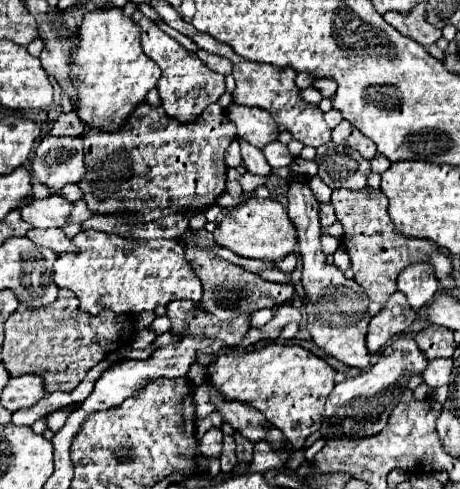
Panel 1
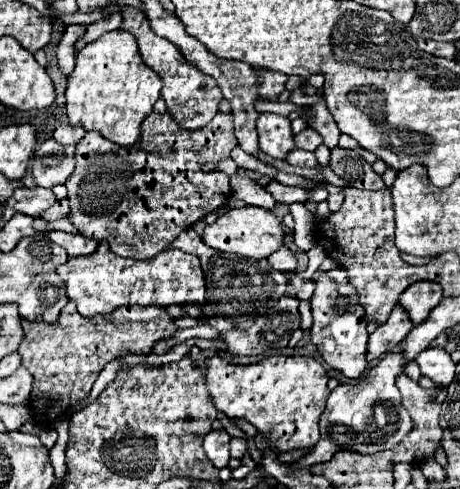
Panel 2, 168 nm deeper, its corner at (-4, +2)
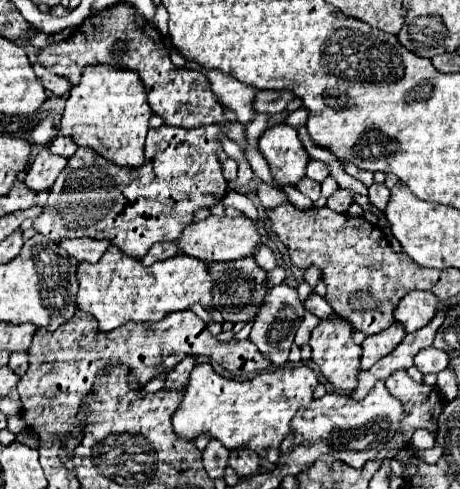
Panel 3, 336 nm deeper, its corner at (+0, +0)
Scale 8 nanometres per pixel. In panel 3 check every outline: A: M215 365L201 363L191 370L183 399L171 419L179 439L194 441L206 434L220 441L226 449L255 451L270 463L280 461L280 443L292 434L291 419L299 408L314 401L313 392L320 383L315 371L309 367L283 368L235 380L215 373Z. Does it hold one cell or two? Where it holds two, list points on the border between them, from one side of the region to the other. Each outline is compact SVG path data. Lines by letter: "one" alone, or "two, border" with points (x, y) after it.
A: one

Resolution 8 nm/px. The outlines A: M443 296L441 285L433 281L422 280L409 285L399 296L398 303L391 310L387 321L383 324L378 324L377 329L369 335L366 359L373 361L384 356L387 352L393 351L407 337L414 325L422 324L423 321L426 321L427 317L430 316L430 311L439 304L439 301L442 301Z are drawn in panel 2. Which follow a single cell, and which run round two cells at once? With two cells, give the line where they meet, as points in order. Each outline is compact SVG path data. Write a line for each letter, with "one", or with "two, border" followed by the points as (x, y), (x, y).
A: two, border (398, 301), (406, 313), (414, 324)

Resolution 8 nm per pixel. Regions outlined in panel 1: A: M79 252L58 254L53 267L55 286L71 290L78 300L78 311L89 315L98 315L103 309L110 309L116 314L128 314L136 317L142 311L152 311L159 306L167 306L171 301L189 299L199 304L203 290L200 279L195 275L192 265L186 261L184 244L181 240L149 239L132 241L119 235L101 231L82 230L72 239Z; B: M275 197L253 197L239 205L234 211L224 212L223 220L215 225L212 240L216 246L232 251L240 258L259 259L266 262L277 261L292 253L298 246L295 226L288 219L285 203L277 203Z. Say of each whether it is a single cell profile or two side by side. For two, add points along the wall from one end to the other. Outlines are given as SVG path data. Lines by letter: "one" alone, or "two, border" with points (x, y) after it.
A: one
B: one

